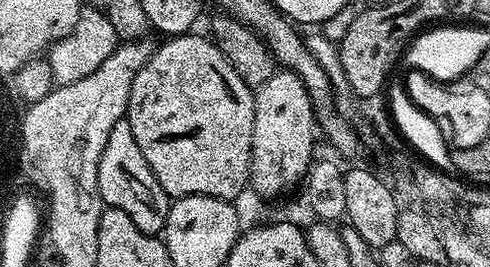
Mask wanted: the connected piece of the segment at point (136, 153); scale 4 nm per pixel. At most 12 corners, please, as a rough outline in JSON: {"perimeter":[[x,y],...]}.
{"perimeter":[[128,119],[99,159],[97,190],[139,231],[164,230],[159,187]]}

